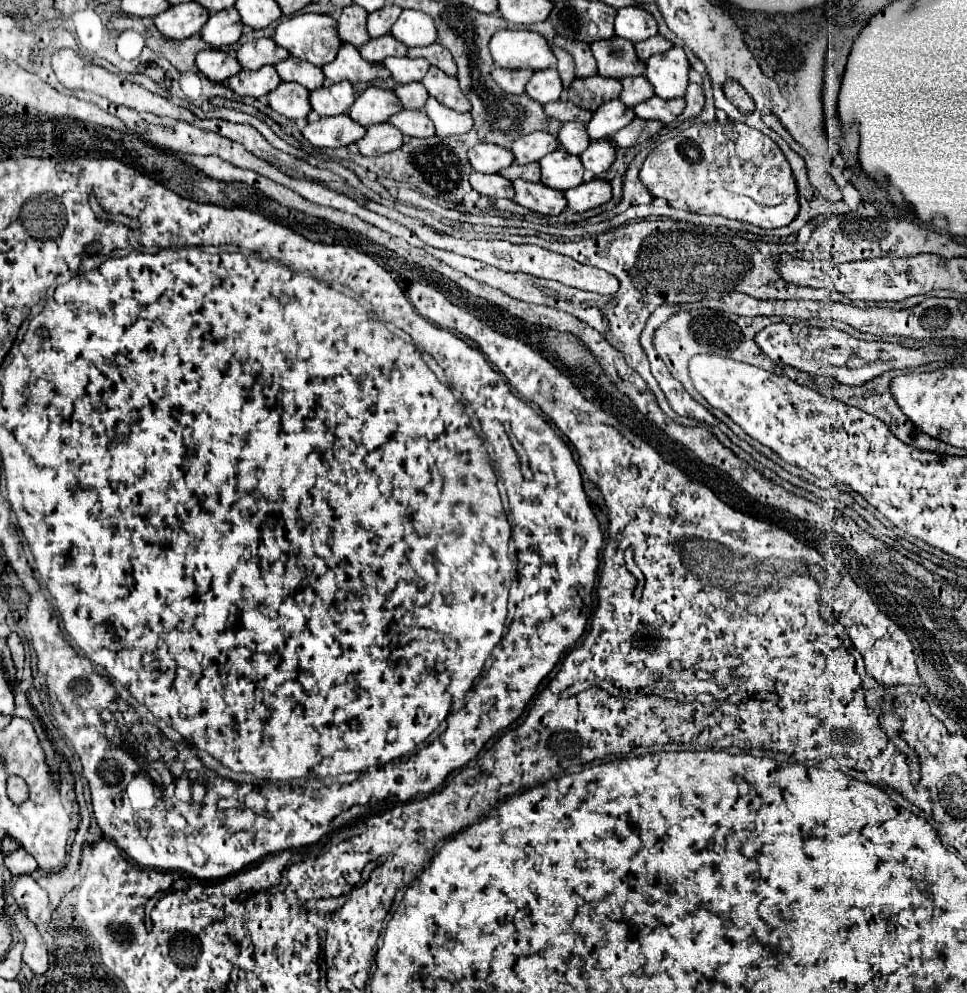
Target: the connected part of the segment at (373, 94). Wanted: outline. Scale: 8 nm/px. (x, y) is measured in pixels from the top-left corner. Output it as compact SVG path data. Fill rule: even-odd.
M368 87L356 97L348 115L360 125L368 127L374 123L388 121L388 117L398 111L402 111L402 103L398 103L398 97L392 91L380 87Z

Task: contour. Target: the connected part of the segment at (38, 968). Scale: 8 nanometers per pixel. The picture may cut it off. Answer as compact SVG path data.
M18 909L12 917L14 917L14 925L24 935L24 945L26 945L24 955L22 955L24 963L36 975L46 973L46 969L48 969L48 953L46 953L46 945L44 945L44 941L40 937L36 925L26 919L26 915L22 913L22 909Z

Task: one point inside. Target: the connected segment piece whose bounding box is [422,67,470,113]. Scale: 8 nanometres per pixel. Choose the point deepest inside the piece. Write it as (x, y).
(440, 86)

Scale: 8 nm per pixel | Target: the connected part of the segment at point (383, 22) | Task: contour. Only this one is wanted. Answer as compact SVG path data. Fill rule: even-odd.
M388 3L386 7L374 11L374 13L368 13L368 35L370 37L380 37L380 35L386 35L390 33L390 27L394 25L394 21L398 19L398 15L402 13L400 7Z

